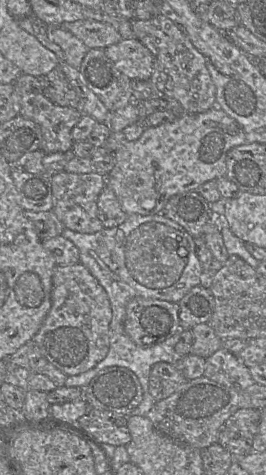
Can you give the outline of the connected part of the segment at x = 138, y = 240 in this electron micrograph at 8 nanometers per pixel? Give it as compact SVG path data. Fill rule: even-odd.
M160 213L130 214L122 224L113 228L103 228L93 234L65 228L61 236L77 246L80 263L105 289L112 308L109 328L110 345L106 357L88 371L68 376L65 386L85 388L100 370L111 366L121 366L136 374L143 394L149 393L151 368L158 362L175 363L177 359L175 345L180 335L178 332L165 341L148 348L139 347L124 329L126 305L132 298L138 296L178 303L191 288L205 282L205 273L197 257L192 235L181 225Z

